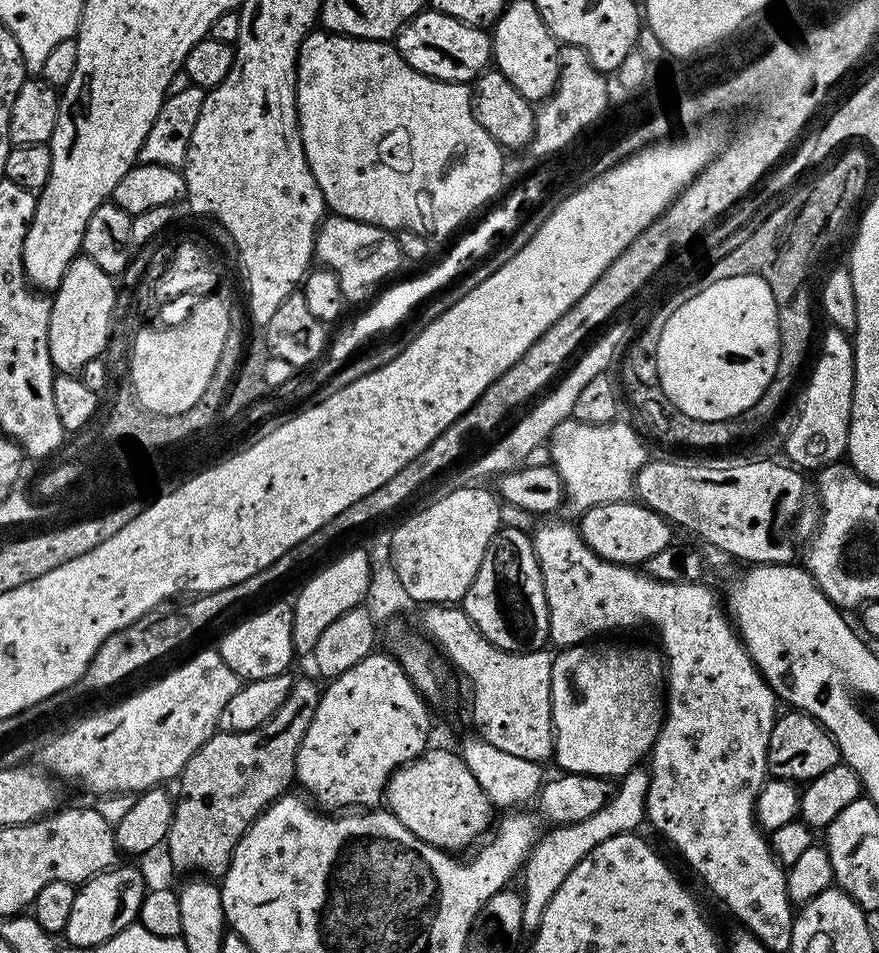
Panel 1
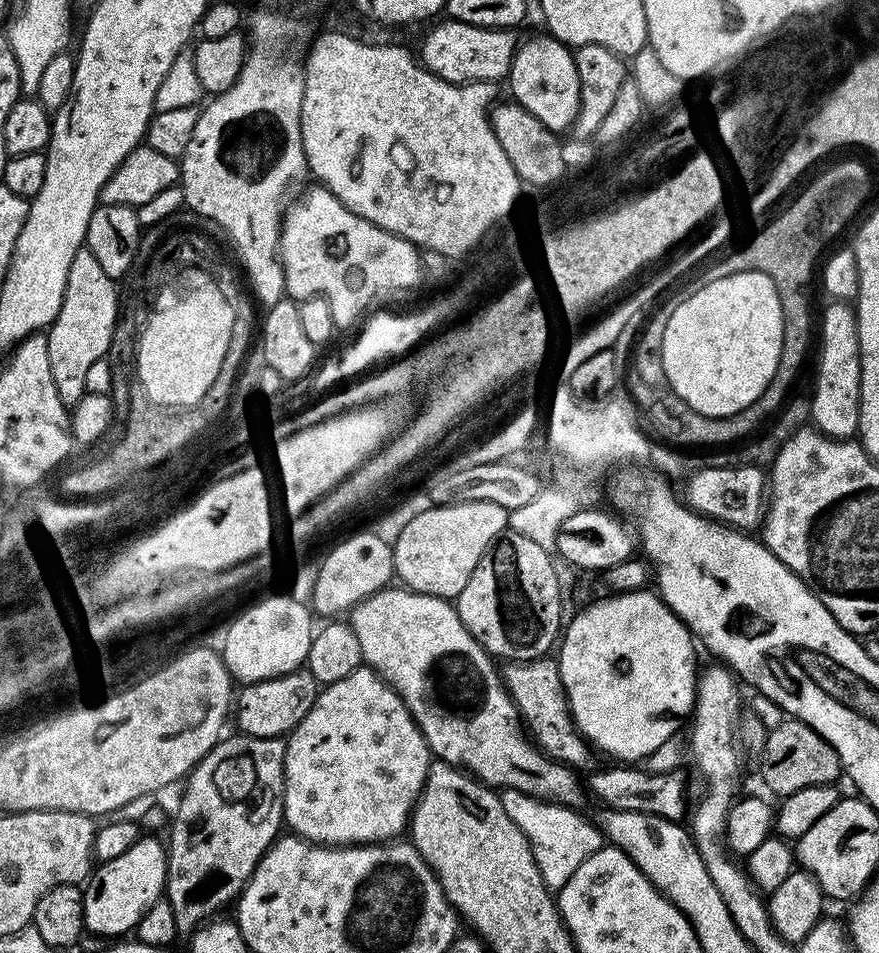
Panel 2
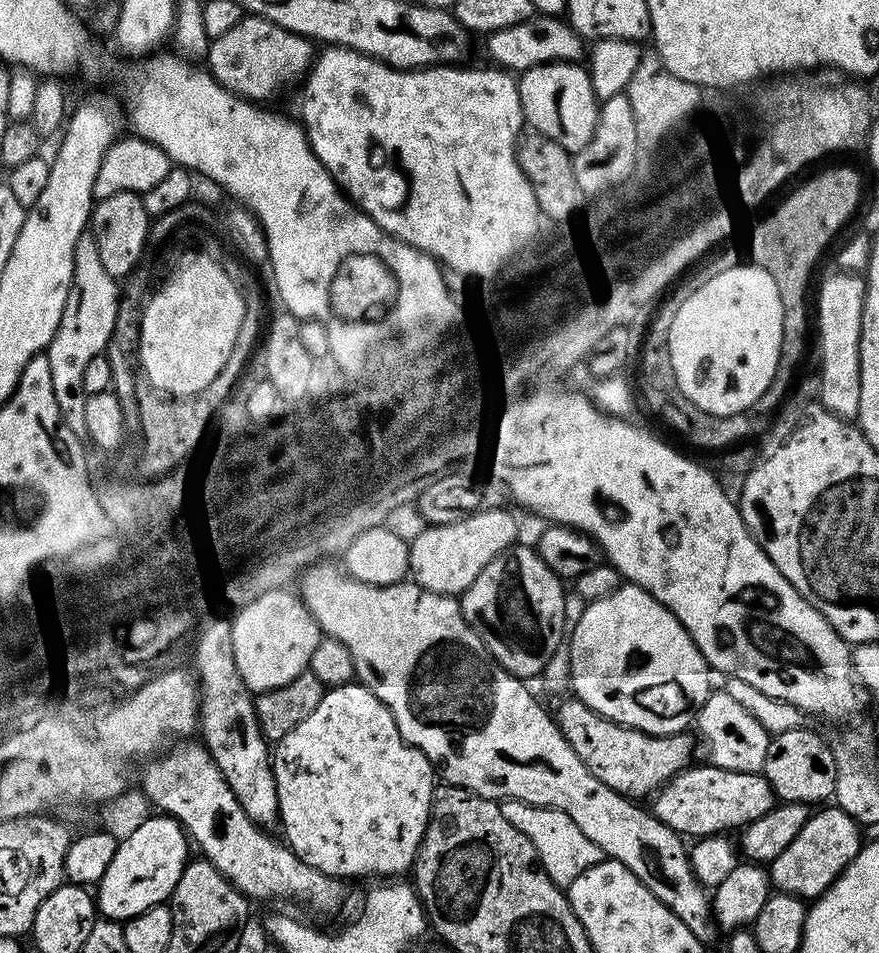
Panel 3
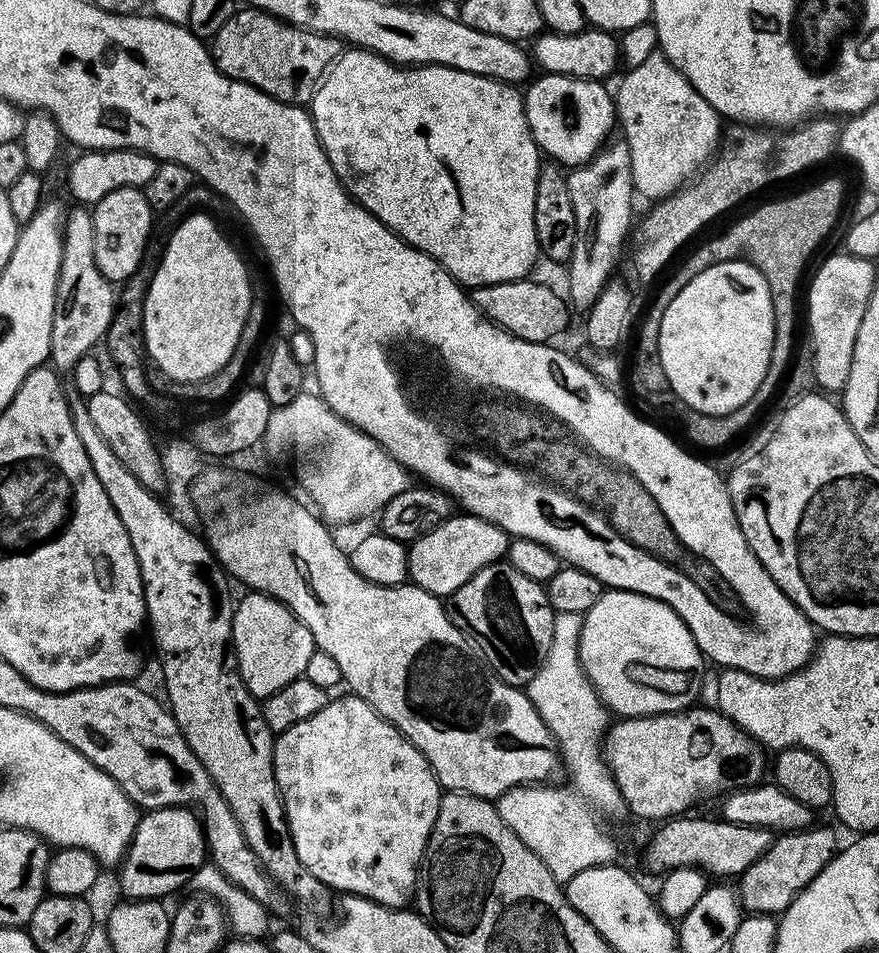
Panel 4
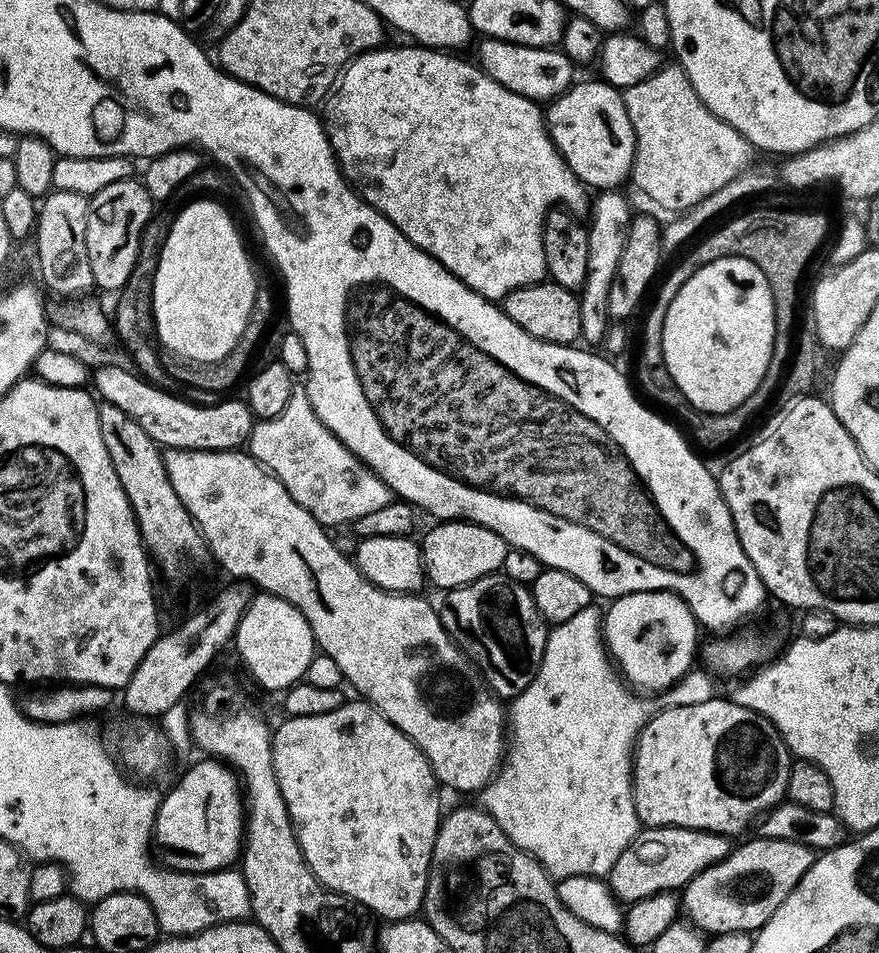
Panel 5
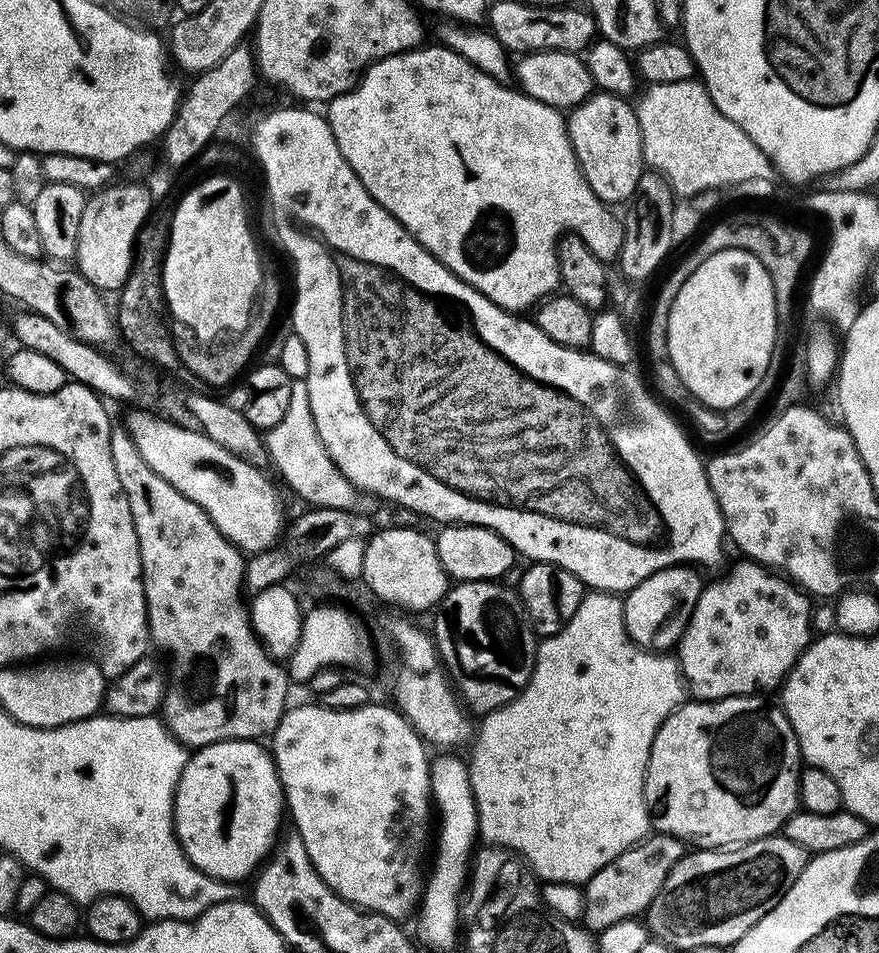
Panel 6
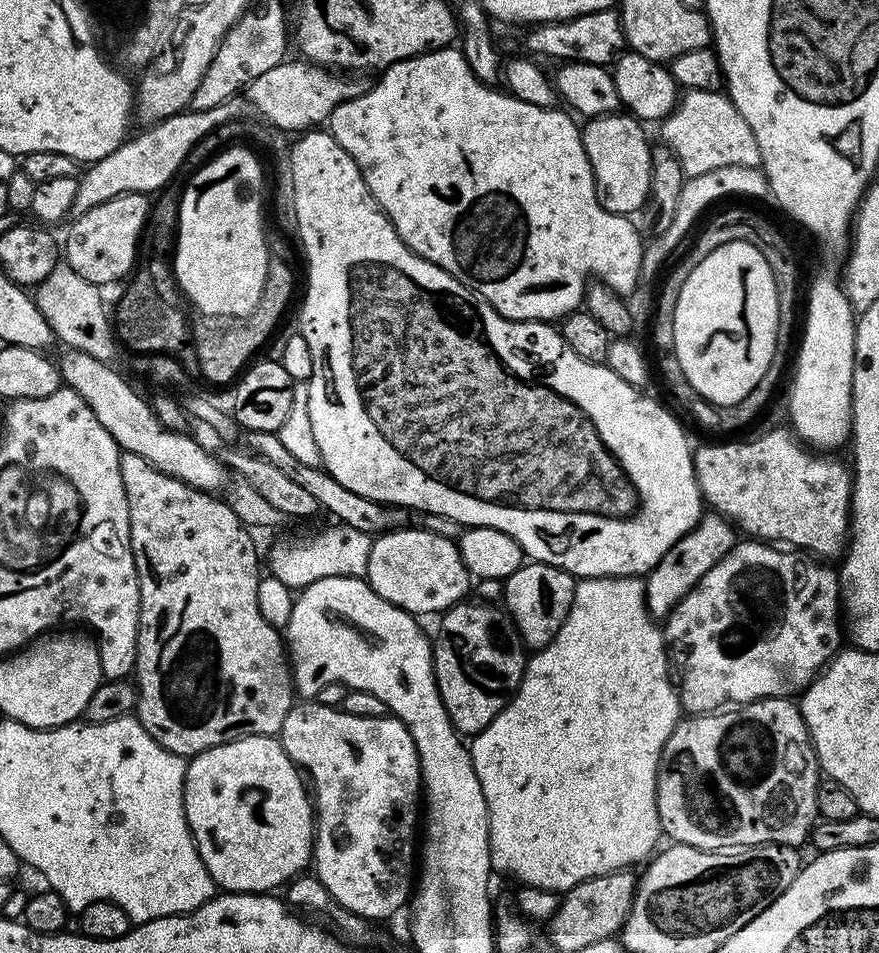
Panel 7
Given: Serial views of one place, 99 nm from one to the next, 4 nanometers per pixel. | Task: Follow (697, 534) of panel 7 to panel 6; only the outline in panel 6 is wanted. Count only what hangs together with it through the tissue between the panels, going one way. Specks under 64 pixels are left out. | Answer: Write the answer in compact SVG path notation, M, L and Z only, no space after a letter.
M676 564L673 568L658 570L658 574L650 574L650 578L631 588L623 597L624 625L629 638L641 648L661 654L675 649L690 622L690 614L698 602L700 591L705 586L699 574L695 567Z

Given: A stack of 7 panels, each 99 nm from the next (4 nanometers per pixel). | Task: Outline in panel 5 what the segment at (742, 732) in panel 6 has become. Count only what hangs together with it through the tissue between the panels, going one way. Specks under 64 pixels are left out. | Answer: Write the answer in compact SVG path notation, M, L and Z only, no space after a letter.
M713 698L710 702L698 702L698 706L664 706L646 722L646 726L640 731L636 739L636 750L632 762L632 797L636 813L644 828L689 828L699 832L713 832L729 838L736 835L747 826L748 823L759 821L760 817L771 808L776 807L787 797L788 783L790 782L790 770L794 763L794 757L788 751L782 734L762 714L750 710L746 706L738 706L731 698Z

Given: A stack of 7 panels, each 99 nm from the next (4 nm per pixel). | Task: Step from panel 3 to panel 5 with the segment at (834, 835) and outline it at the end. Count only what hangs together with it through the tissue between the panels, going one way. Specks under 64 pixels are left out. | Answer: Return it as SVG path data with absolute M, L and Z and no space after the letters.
M755 838L745 844L737 843L728 857L714 866L710 866L691 880L682 892L682 912L695 927L705 934L719 934L721 932L755 933L762 927L786 902L786 898L798 886L798 882L810 870L814 859L813 849L802 846L798 842L782 842L781 840L765 840Z

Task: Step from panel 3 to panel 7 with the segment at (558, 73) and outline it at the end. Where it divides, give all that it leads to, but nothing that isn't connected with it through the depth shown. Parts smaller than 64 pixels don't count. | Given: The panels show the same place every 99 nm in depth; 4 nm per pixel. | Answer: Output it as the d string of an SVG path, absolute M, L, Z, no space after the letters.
M631 114L597 116L582 128L586 158L590 158L600 205L619 216L631 217L632 212L639 213L651 194L653 145L644 137L644 128L645 125Z

